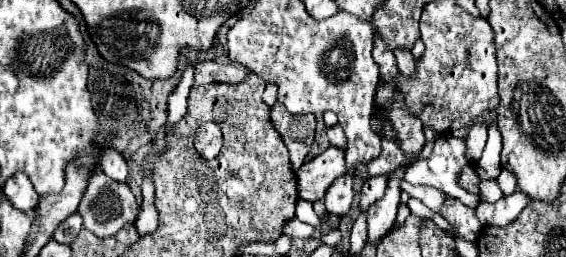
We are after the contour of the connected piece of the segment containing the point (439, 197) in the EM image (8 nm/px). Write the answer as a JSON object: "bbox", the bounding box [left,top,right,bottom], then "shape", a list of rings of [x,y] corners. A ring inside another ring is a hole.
{"bbox":[405,182,445,212],"shape":[[[405,182],[405,192],[411,198],[417,198],[423,204],[427,204],[433,212],[439,212],[439,208],[445,204],[445,194],[437,192],[435,188],[429,188],[429,186],[411,186],[409,182]]]}

